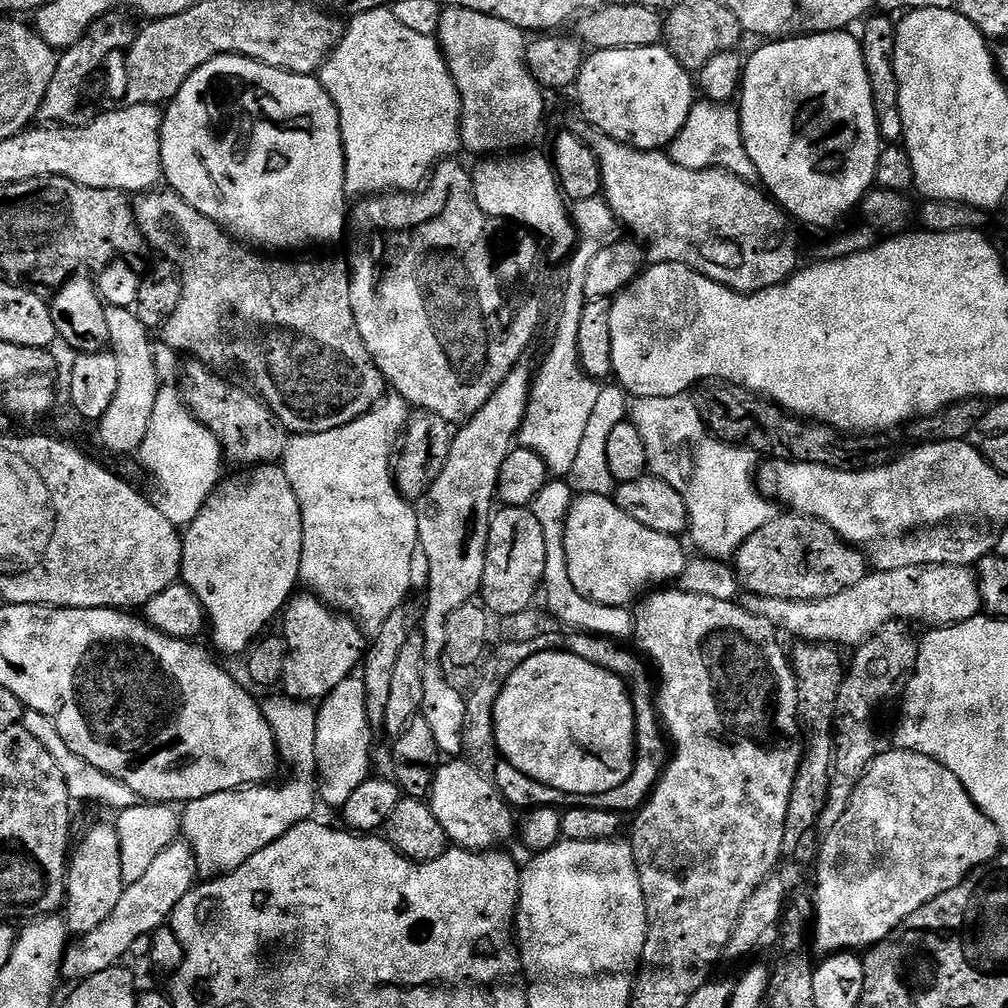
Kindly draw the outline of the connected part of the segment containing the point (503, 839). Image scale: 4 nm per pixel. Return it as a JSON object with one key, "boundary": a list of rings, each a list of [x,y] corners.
{"boundary":[[[464,758],[449,759],[437,767],[432,777],[430,803],[434,818],[442,822],[442,830],[446,830],[449,841],[457,848],[483,852],[504,846],[512,836],[513,809],[505,803],[493,781],[483,777]]]}

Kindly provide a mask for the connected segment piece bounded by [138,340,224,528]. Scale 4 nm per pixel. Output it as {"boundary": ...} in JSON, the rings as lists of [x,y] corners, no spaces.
{"boundary":[[[163,340],[153,343],[152,353],[161,385],[138,458],[141,458],[143,466],[154,480],[158,494],[157,508],[162,510],[170,523],[177,528],[184,528],[192,524],[210,494],[223,479],[223,448],[217,436],[194,419],[183,402],[179,389],[182,375],[179,353]]]}

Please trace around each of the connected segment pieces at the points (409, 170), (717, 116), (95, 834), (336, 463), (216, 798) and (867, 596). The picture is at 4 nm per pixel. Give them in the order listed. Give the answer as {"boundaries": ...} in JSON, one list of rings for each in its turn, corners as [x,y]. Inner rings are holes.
{"boundaries":[[[[391,8],[351,17],[344,36],[318,73],[320,85],[340,112],[344,143],[344,191],[349,197],[411,192],[419,189],[442,160],[461,151],[460,95],[436,36],[418,34],[402,26]]],[[[707,98],[693,103],[686,118],[686,126],[682,126],[680,133],[672,139],[670,155],[674,162],[678,162],[678,166],[686,166],[686,170],[721,168],[742,178],[747,184],[760,184],[758,170],[754,162],[750,162],[750,154],[746,154],[740,113],[731,103],[716,104]]],[[[115,823],[96,824],[84,836],[80,845],[75,845],[68,861],[68,878],[66,881],[66,915],[67,931],[76,938],[83,938],[89,932],[98,930],[110,914],[114,914],[114,906],[118,906],[118,898],[122,898],[125,890],[122,878],[122,850],[120,839],[116,833]]],[[[395,394],[385,395],[379,404],[375,404],[369,412],[362,414],[354,422],[350,422],[346,426],[342,426],[338,430],[338,434],[310,434],[309,436],[293,435],[289,439],[282,467],[286,478],[290,478],[290,486],[294,490],[294,494],[298,498],[298,506],[302,514],[302,558],[300,559],[300,578],[303,587],[311,590],[315,595],[319,596],[329,608],[339,610],[341,613],[347,614],[364,629],[365,633],[375,634],[382,626],[382,622],[386,622],[386,618],[390,618],[390,614],[394,614],[394,610],[398,610],[409,599],[408,591],[412,588],[412,559],[417,559],[418,545],[418,518],[416,517],[415,507],[411,503],[405,501],[400,492],[396,489],[396,481],[394,479],[394,457],[398,452],[398,445],[402,439],[402,433],[407,427],[410,419],[410,405],[408,405],[400,396]]],[[[277,694],[273,700],[264,700],[262,704],[266,722],[272,724],[274,738],[276,739],[276,751],[279,759],[284,760],[290,767],[296,768],[300,776],[280,784],[277,788],[272,786],[249,786],[236,788],[232,792],[223,792],[207,796],[201,800],[189,800],[183,805],[184,811],[184,836],[183,839],[192,847],[192,853],[196,859],[196,870],[201,877],[219,878],[238,870],[238,866],[245,864],[258,850],[270,846],[282,834],[289,832],[294,826],[298,826],[304,820],[313,819],[317,814],[318,788],[314,783],[314,769],[316,766],[316,714],[317,709],[311,703],[303,700],[290,700],[283,694]]],[[[929,564],[923,568],[903,568],[902,570],[886,570],[885,572],[873,571],[866,578],[862,578],[862,582],[858,582],[858,586],[850,586],[850,590],[842,590],[842,594],[834,594],[834,598],[822,598],[821,600],[779,600],[778,598],[766,598],[765,596],[749,595],[746,600],[746,606],[754,614],[766,618],[771,624],[776,625],[777,629],[789,632],[792,636],[800,636],[801,641],[815,642],[818,644],[831,644],[833,646],[845,646],[844,644],[852,644],[851,646],[859,646],[871,638],[876,632],[881,632],[887,624],[897,622],[911,622],[916,624],[928,624],[929,629],[945,628],[951,624],[961,624],[970,618],[981,615],[982,605],[980,603],[980,587],[976,581],[976,573],[971,567],[962,564]]]]}

